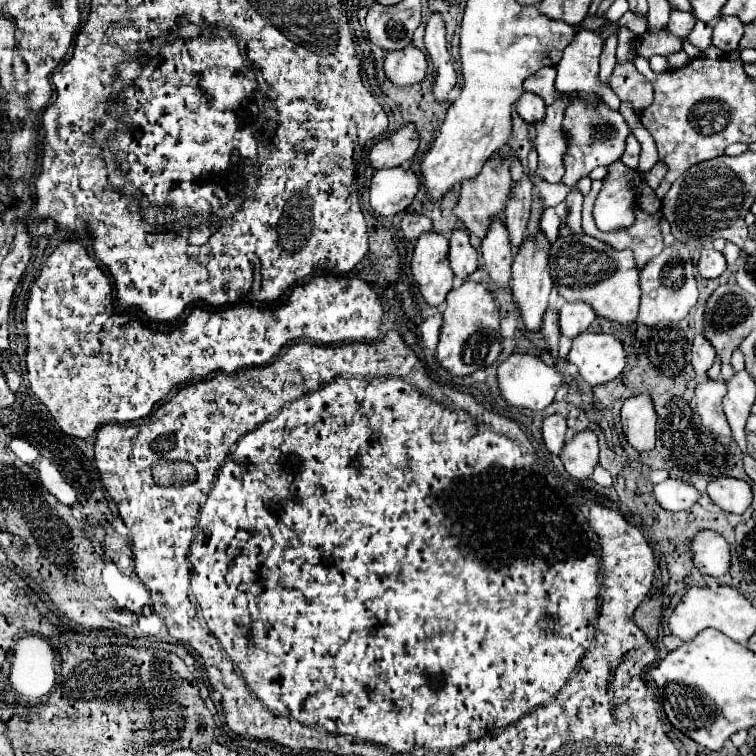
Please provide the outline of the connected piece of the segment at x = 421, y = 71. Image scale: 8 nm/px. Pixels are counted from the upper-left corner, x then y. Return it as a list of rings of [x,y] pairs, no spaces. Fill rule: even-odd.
[[[412,44],[404,50],[386,52],[384,72],[388,80],[396,86],[412,86],[422,82],[426,76],[426,70],[428,70],[426,56]]]

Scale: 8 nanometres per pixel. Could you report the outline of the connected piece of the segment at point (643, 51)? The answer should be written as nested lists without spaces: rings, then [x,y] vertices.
[[[662,30],[658,34],[644,34],[636,40],[636,52],[640,56],[654,56],[654,54],[660,54],[660,56],[668,56],[672,52],[678,52],[682,50],[682,40],[672,36],[670,32]]]

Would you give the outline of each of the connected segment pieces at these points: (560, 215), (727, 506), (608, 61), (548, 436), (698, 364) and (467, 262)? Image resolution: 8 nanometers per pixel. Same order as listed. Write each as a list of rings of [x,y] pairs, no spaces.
[[[560,202],[558,206],[552,206],[552,208],[544,210],[542,220],[540,220],[540,228],[546,232],[546,236],[548,236],[550,242],[554,242],[560,236],[560,228],[564,226],[566,216],[568,216],[568,208],[566,208],[564,202]]]
[[[718,478],[708,484],[708,496],[726,512],[744,514],[752,504],[752,490],[744,480]]]
[[[608,36],[604,44],[604,52],[600,56],[600,80],[604,82],[610,80],[610,74],[616,66],[616,42],[618,42],[618,36]]]
[[[552,414],[548,418],[544,418],[544,424],[542,424],[542,436],[544,436],[544,442],[548,446],[548,450],[552,454],[560,454],[564,442],[566,442],[566,418],[560,416],[560,414]]]
[[[698,334],[694,338],[694,344],[692,344],[692,364],[694,364],[694,370],[696,370],[696,376],[698,380],[706,380],[706,370],[712,366],[714,362],[714,348],[712,344],[708,342],[708,338],[704,334]]]
[[[454,230],[450,236],[450,266],[458,278],[470,276],[478,266],[478,250],[470,244],[468,232]]]

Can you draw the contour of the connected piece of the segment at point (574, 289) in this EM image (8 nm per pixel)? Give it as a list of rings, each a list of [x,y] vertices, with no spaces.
[[[564,234],[550,250],[550,276],[556,282],[558,294],[568,302],[584,300],[598,316],[606,316],[620,324],[630,324],[638,316],[640,304],[640,280],[638,264],[628,250],[614,250],[612,246],[588,236],[588,234]]]

